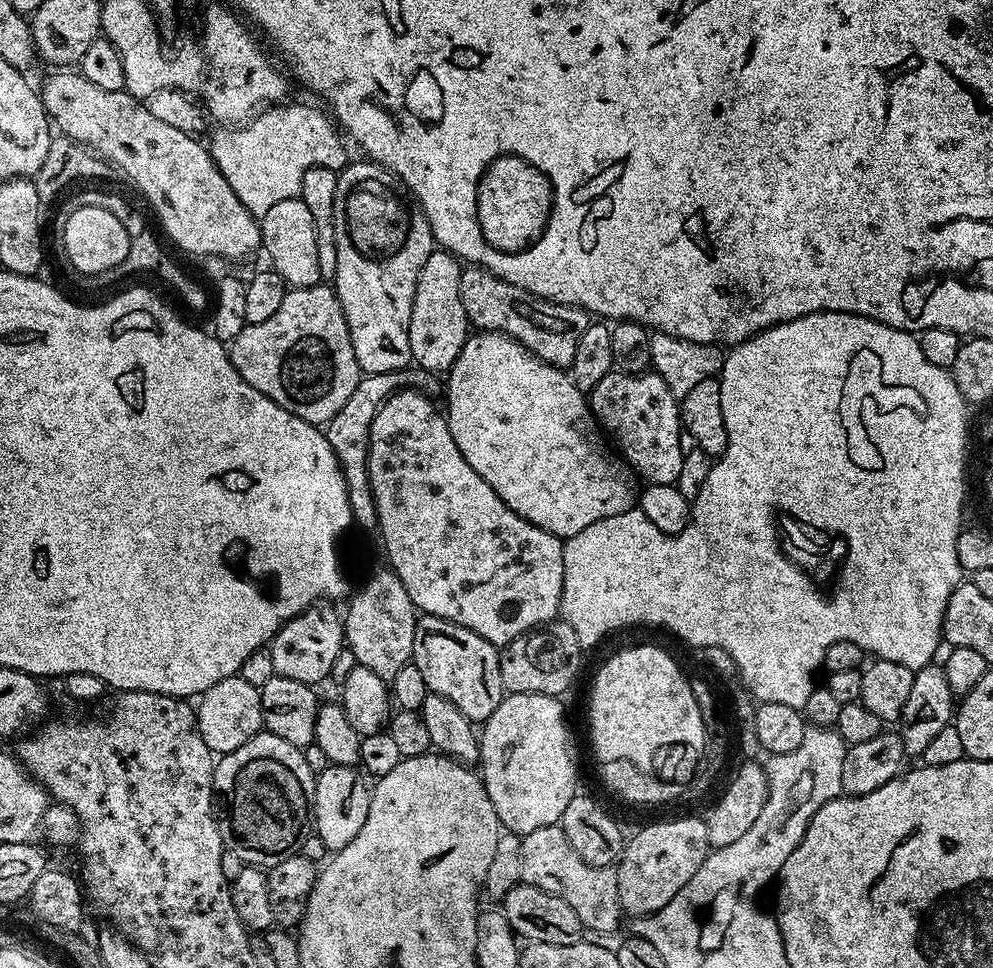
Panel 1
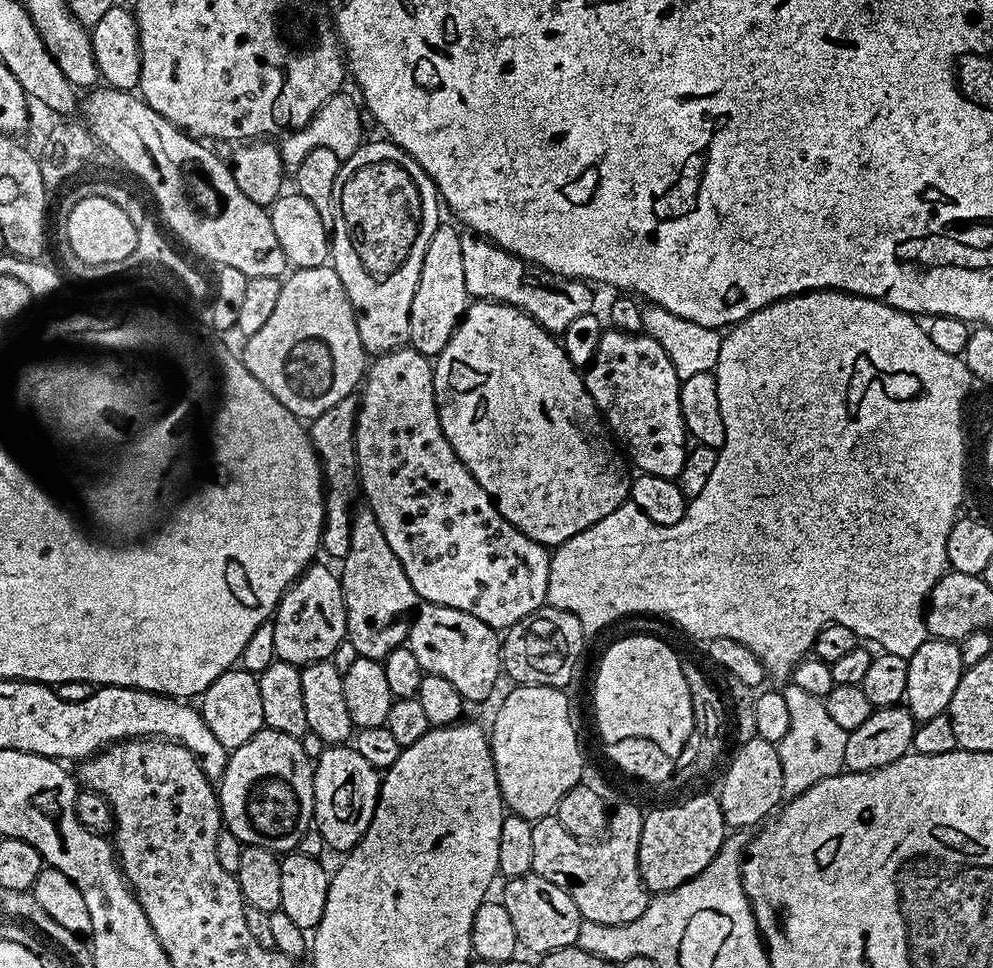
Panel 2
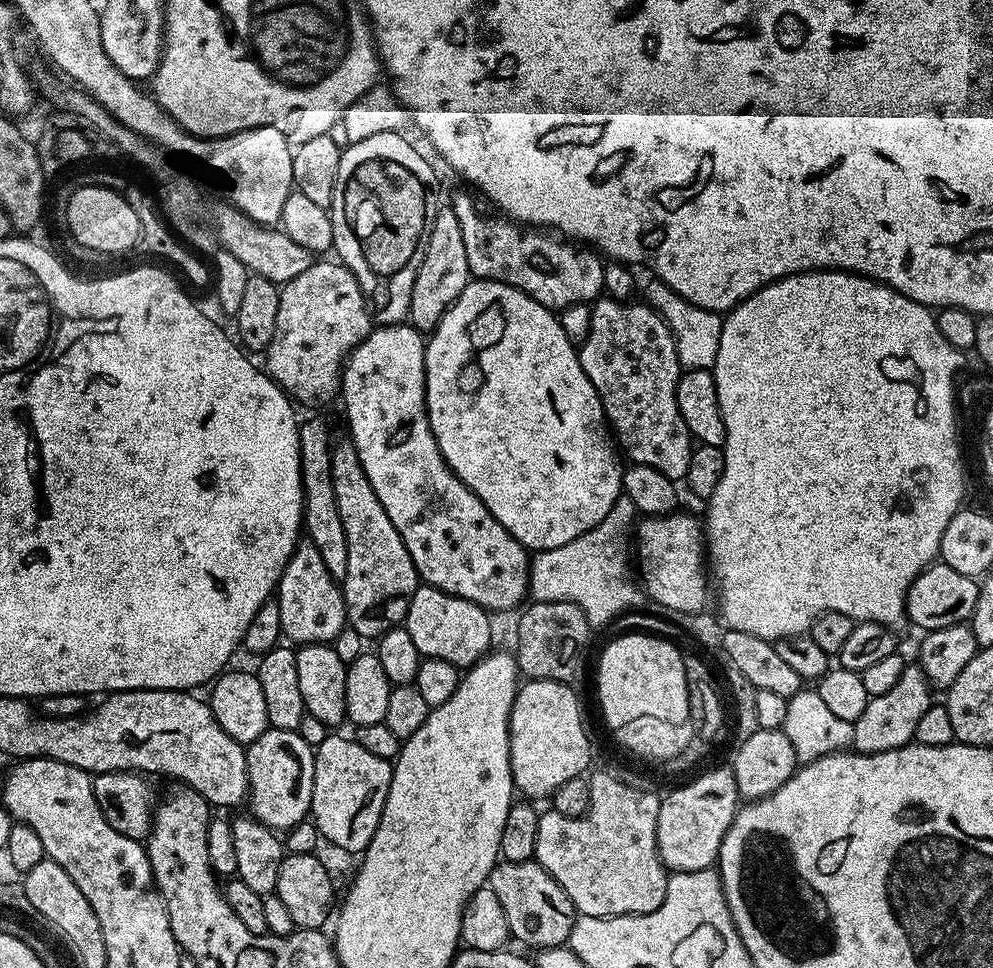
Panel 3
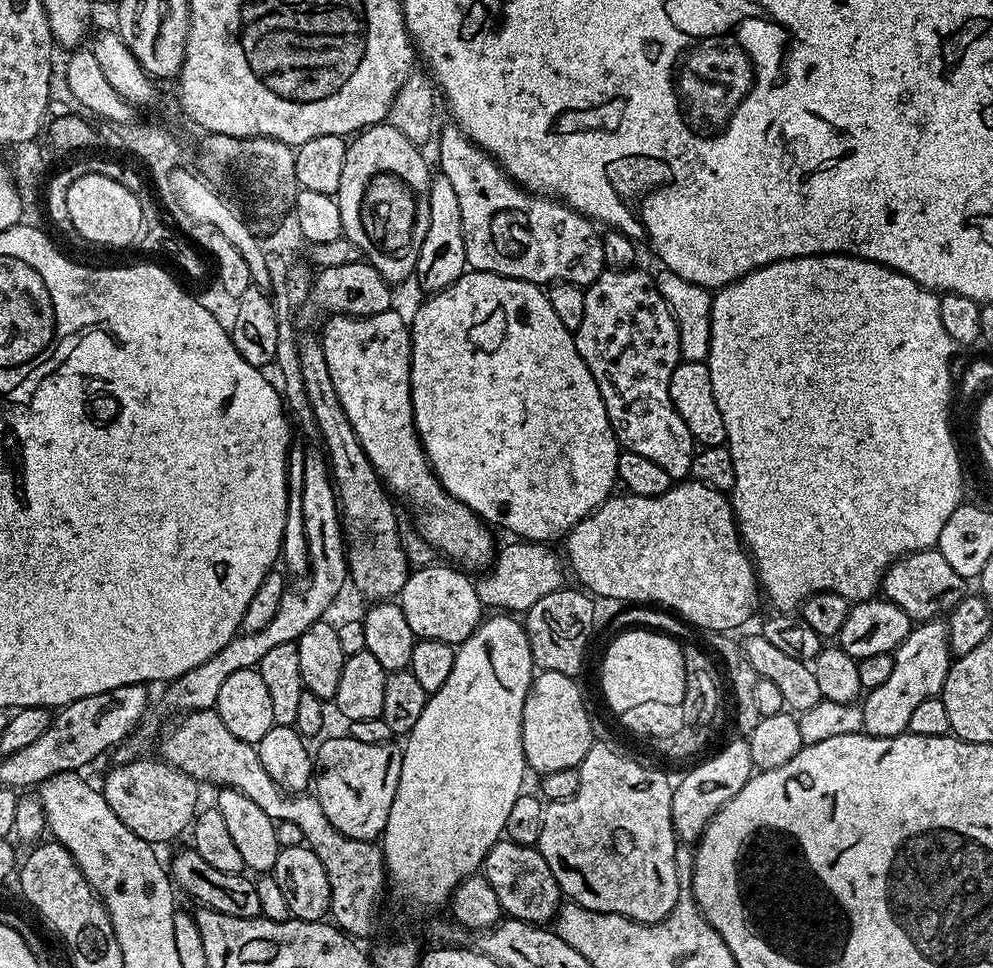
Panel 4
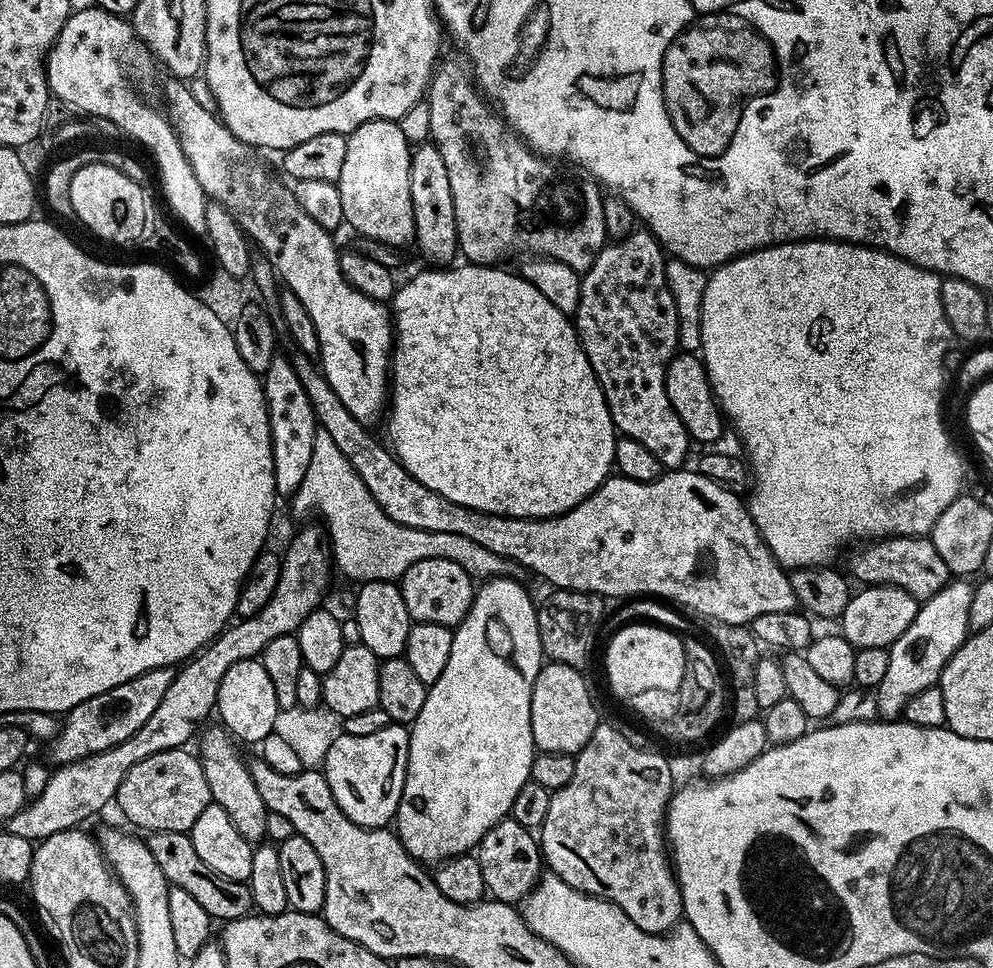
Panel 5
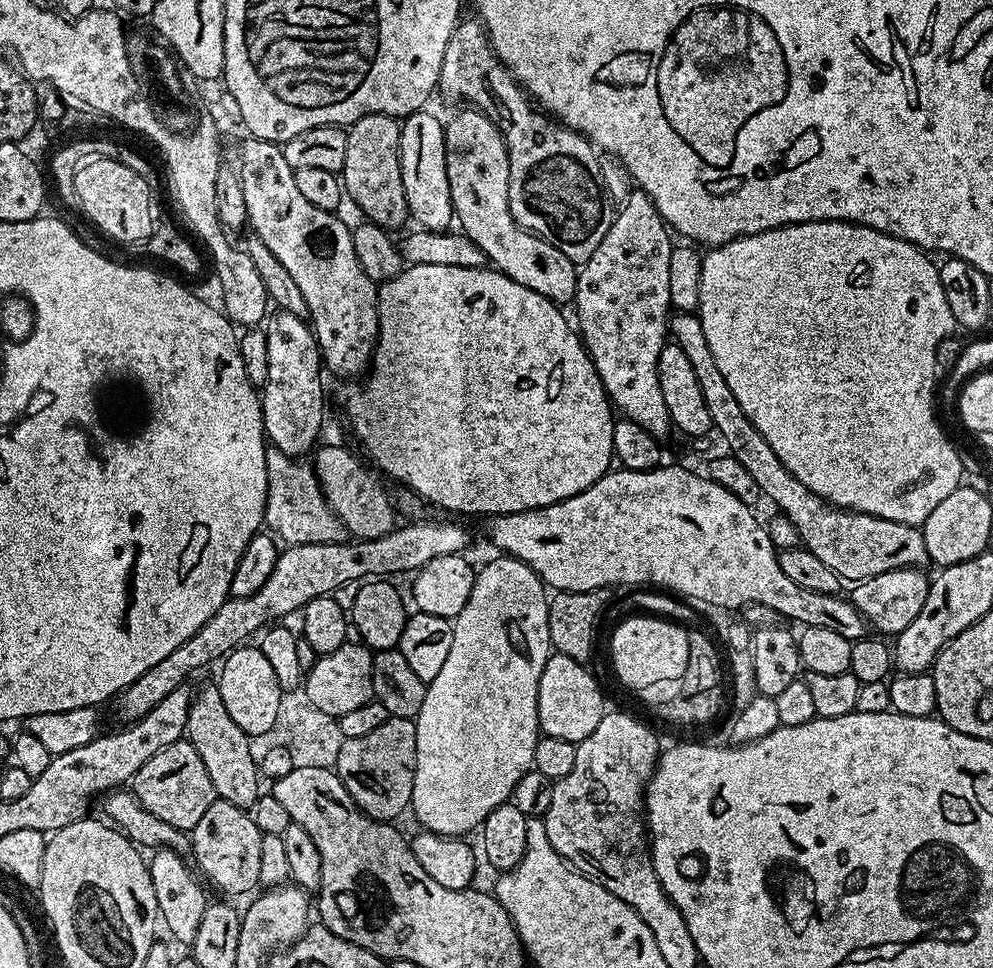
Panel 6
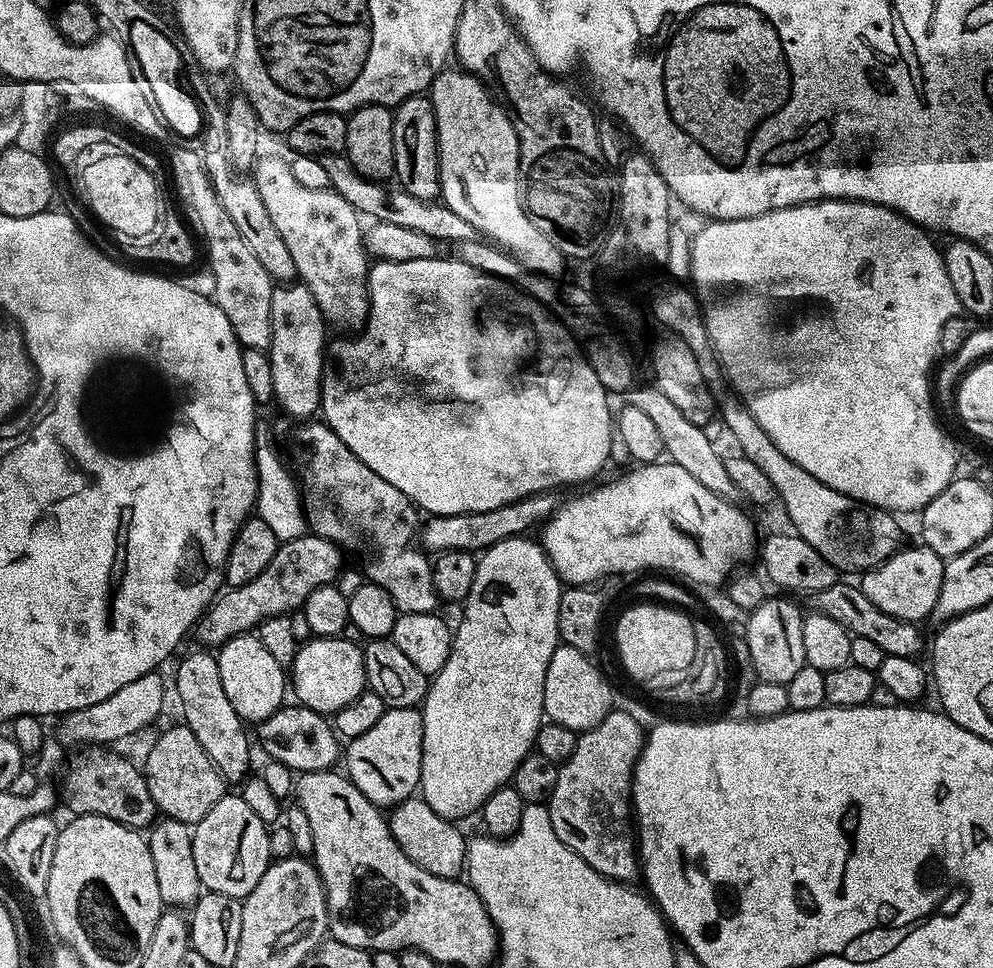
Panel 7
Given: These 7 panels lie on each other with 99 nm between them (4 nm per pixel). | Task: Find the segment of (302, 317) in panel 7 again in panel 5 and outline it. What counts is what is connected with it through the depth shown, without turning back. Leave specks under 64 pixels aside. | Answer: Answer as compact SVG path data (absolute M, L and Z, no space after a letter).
M278 354L273 358L262 374L262 383L270 422L276 494L280 498L290 498L298 486L302 486L302 478L306 478L306 470L310 467L310 458L314 454L314 434L318 427L314 406L310 406L306 386L302 386L287 355Z

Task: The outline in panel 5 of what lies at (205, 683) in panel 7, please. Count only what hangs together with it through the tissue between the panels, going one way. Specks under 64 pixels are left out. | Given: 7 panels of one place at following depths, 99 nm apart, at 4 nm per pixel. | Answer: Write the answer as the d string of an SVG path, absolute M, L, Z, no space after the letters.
M214 724L207 728L205 727L199 735L198 755L202 770L206 774L206 786L210 786L212 803L226 810L226 815L230 822L234 822L242 838L253 842L263 841L266 837L266 818L269 810L266 802L262 802L262 794L258 794L258 786L252 777L249 761L247 759L244 761L240 757L235 739L223 725Z

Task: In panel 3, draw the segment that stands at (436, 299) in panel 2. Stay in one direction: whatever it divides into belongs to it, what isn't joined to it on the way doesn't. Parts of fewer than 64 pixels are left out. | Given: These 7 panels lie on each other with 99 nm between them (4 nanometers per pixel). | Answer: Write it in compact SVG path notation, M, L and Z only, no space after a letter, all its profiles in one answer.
M451 206L437 207L436 217L430 230L430 238L426 242L426 254L418 266L418 274L414 278L414 286L410 294L410 323L422 334L431 333L438 326L442 314L462 294L462 290L470 279L466 262L466 245L462 243L462 229L458 226L458 218Z

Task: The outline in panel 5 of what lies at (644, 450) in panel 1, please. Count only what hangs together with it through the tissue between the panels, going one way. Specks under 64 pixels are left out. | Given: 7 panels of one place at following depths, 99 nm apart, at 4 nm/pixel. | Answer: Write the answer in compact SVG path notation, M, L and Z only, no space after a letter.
M633 230L624 239L617 239L615 242L605 243L604 249L598 254L598 258L594 258L594 262L588 267L587 272L583 273L580 285L582 286L582 294L578 300L578 310L574 317L576 332L580 336L580 345L586 354L586 358L590 362L590 366L594 370L594 374L598 378L598 382L604 391L604 397L608 403L608 409L612 415L612 421L620 436L629 436L634 438L634 442L642 442L642 446L646 446L646 450L650 450L654 454L654 458L658 458L658 462L662 462L665 469L680 470L685 467L684 459L688 456L688 444L690 445L690 437L686 426L682 426L682 422L678 418L678 414L674 414L674 406L670 406L670 398L666 398L666 370L673 356L677 355L678 345L680 343L680 324L678 310L674 302L674 295L670 292L670 286L667 285L665 270L666 253L660 246L660 241L647 230Z

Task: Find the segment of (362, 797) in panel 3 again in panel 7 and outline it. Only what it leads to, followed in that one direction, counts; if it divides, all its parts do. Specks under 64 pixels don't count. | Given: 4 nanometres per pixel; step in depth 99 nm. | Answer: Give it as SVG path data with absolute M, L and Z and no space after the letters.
M419 707L415 708L389 708L378 718L378 723L371 730L366 730L358 738L347 741L342 752L343 771L358 790L381 810L391 809L409 799L420 787L420 775L422 774L422 722L424 713Z

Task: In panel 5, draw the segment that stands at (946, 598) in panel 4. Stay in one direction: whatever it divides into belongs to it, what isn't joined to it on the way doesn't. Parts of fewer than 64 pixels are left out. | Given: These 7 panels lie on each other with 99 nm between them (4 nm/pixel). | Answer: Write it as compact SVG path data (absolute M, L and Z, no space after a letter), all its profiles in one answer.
M890 536L857 548L860 549L848 560L847 571L853 581L861 580L861 585L898 586L911 594L915 600L923 602L938 594L938 590L942 590L950 583L946 562L942 562L938 550L934 550L928 536Z

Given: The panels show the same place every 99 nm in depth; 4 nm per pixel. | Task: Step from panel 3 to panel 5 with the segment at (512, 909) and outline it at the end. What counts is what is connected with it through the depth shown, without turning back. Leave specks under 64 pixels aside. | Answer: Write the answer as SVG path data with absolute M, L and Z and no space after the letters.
M510 818L500 820L490 830L486 830L474 855L482 866L487 895L504 904L519 905L531 894L542 875L542 853L533 829L518 826L518 822Z

